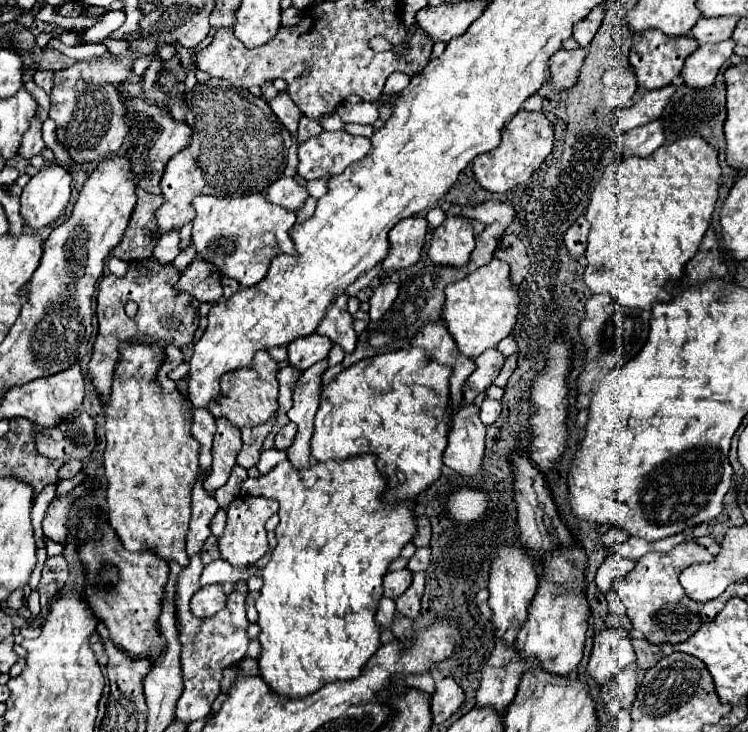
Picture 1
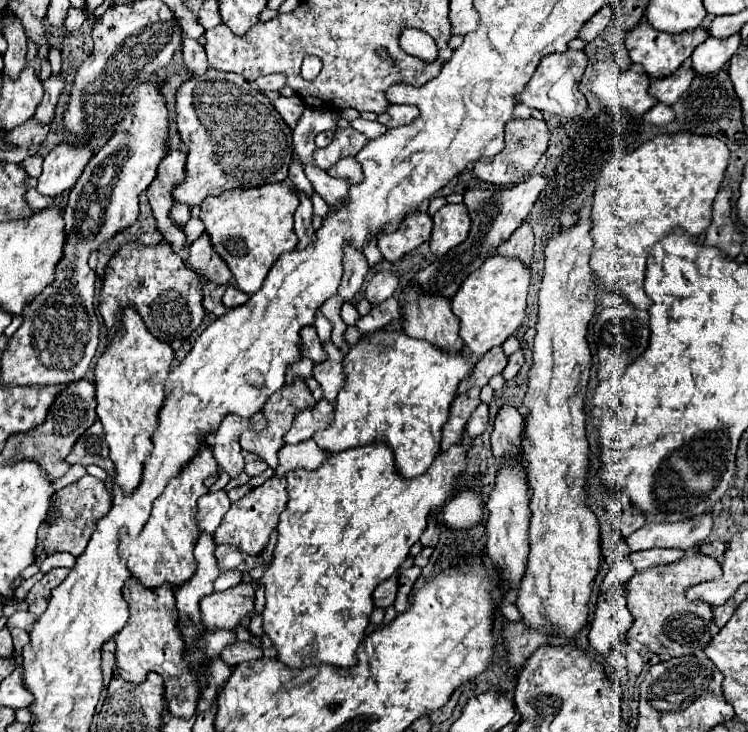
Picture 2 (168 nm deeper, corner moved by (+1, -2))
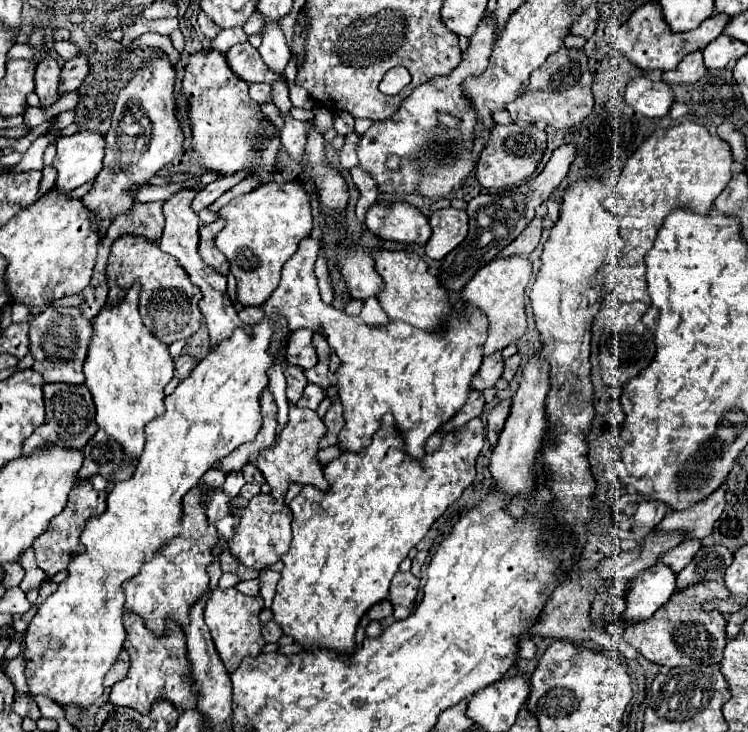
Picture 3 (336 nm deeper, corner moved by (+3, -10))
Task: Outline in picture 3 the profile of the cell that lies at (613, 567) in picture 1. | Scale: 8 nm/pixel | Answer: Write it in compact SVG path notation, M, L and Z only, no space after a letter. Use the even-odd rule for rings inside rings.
M684 541L680 543L678 547L674 549L668 549L666 553L660 555L658 563L664 563L668 565L674 573L680 573L690 561L692 561L692 555L700 549L700 541Z

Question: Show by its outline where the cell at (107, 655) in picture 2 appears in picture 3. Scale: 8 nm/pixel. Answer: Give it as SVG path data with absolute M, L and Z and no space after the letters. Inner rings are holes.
M122 651L114 663L114 667L108 671L106 679L104 679L104 687L112 687L114 683L118 683L124 675L128 673L128 653Z

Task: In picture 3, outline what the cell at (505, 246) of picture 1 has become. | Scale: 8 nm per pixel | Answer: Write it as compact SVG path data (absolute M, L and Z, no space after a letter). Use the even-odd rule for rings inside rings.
M534 217L530 221L530 225L508 245L502 249L502 255L504 257L510 257L510 255L518 255L518 257L528 257L538 241L540 241L540 233L542 233L542 219L540 217Z

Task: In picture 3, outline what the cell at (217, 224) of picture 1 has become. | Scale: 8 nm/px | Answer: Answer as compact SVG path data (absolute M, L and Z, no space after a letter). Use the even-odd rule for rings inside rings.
M266 183L254 191L232 199L218 211L218 217L226 221L224 229L216 235L216 247L226 255L230 273L238 281L238 303L264 305L272 291L280 283L282 265L296 251L298 243L312 231L312 211L308 193L300 183Z

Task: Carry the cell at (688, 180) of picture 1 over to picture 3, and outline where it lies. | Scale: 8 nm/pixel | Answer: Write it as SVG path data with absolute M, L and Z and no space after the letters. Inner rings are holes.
M692 121L666 131L658 129L638 147L638 151L626 161L618 183L614 185L614 193L604 201L604 207L616 215L624 241L618 265L604 271L604 283L610 293L620 301L644 301L650 305L644 279L644 255L652 249L658 229L676 207L688 207L698 215L708 215L714 199L732 177L730 165L732 153L728 143Z

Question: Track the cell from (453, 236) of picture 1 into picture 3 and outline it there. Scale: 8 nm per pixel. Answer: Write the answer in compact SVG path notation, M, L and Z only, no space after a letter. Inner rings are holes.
M454 207L440 209L430 215L432 237L426 243L426 255L430 259L442 259L456 245L460 245L468 233L468 215Z

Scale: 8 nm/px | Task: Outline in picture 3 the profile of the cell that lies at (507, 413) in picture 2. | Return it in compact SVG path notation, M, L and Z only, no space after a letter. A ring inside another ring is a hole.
M500 401L490 413L488 413L488 443L494 447L498 441L498 435L504 429L504 421L510 413L510 401Z

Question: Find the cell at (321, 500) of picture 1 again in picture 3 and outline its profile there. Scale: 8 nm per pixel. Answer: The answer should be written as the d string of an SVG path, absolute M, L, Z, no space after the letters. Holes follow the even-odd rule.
M386 417L384 423L386 423L386 431L384 431L384 429L378 429L378 431L374 433L374 437L372 437L372 443L370 443L366 449L362 449L362 451L358 451L358 453L342 453L338 459L330 461L330 463L324 467L324 475L328 477L328 483L330 483L330 489L328 489L328 491L320 491L320 489L316 489L316 487L312 487L312 485L304 485L302 491L300 491L300 493L292 499L292 503L290 503L290 509L292 509L292 515L294 515L294 519L292 519L294 537L292 537L292 543L290 543L288 553L282 555L282 563L284 563L282 579L278 581L276 595L274 595L274 601L272 601L270 611L272 611L274 621L280 625L282 633L284 633L286 637L292 637L294 643L304 645L304 649L310 649L310 647L316 645L316 647L320 647L320 649L334 651L338 657L348 657L348 655L354 651L354 647L356 647L356 643L354 643L354 633L356 633L356 627L358 627L362 615L364 615L372 605L376 605L376 603L380 603L382 599L388 597L390 581L392 581L392 577L396 575L398 565L408 557L408 551L410 551L420 539L424 539L424 535L428 533L430 525L448 509L448 505L452 505L452 503L462 495L462 491L464 491L466 487L472 485L472 481L474 481L474 477L476 477L474 465L476 465L476 457L478 457L478 453L482 451L482 445L484 445L484 425L482 425L482 421L480 421L478 417L472 419L472 421L468 421L464 427L460 427L460 431L450 431L450 433L436 431L436 433L428 439L428 443L426 443L426 447L424 447L424 449L426 449L426 455L424 455L422 461L416 461L416 459L412 459L412 457L408 457L408 455L404 453L402 439L400 439L400 435L396 433L396 429L392 427L392 417Z

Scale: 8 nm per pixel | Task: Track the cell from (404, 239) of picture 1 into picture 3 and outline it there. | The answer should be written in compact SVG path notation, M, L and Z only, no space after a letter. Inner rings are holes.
M408 203L372 205L366 213L366 227L384 241L424 245L430 237L428 219Z

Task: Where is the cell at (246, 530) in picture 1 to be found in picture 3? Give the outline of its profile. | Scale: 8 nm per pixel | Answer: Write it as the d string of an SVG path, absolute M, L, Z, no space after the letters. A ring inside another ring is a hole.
M258 493L248 501L246 507L236 509L238 515L238 525L234 531L234 537L228 541L230 553L244 565L256 571L266 569L268 565L276 563L290 547L292 541L292 513L290 507L284 505L284 499L272 499L270 495Z

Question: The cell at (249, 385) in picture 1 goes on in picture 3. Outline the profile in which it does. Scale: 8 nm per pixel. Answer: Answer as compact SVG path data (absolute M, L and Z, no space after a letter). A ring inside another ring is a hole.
M296 405L290 407L290 417L288 423L282 427L282 431L278 433L278 441L272 449L260 451L258 459L254 461L254 465L260 469L260 473L264 475L266 483L272 487L270 495L272 497L282 497L288 491L290 483L302 483L302 485L314 485L320 491L328 489L328 481L324 479L322 467L316 461L316 453L318 453L318 441L320 437L326 433L326 427L322 423L322 419L316 415L316 411L310 409L300 409Z

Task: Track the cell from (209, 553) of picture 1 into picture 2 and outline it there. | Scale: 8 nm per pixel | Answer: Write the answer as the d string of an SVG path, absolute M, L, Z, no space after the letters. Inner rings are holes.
M218 545L216 547L216 559L218 559L218 567L220 571L228 571L228 569L240 569L240 571L252 571L254 567L264 564L264 560L260 555L249 556L240 553L234 547L226 547L226 545Z

